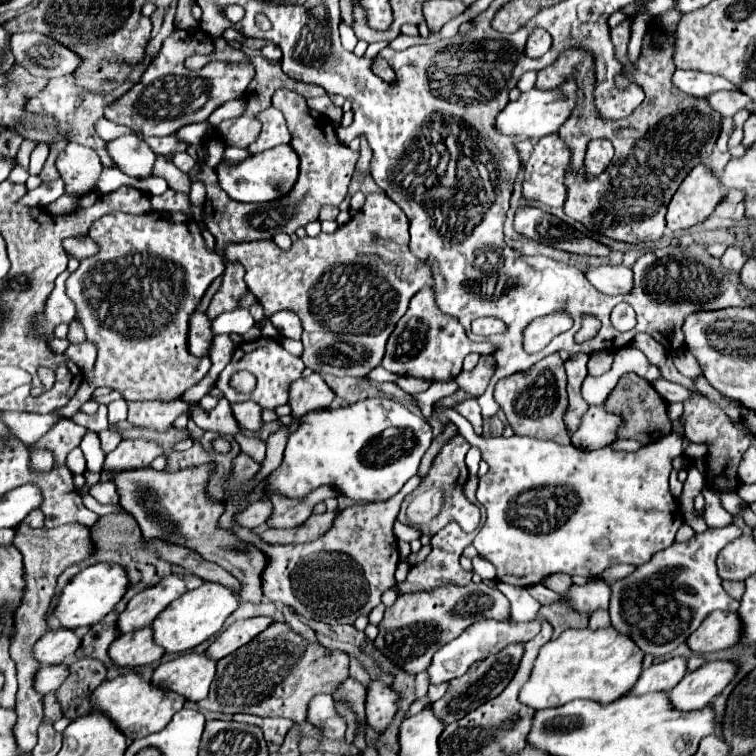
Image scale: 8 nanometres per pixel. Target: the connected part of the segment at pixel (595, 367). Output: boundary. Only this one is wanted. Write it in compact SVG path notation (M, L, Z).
M596 352L596 354L592 354L590 360L588 360L588 374L600 376L600 374L608 372L610 366L612 366L612 360L614 360L612 352Z

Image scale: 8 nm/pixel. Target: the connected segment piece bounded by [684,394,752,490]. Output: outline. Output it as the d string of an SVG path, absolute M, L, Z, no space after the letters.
M694 396L694 400L686 400L684 404L684 418L686 418L686 426L684 426L684 434L690 442L700 442L700 444L708 444L708 474L706 474L706 482L714 488L714 490L736 490L740 486L738 482L738 462L742 460L742 454L746 452L746 448L752 444L752 438L748 434L744 434L714 402L710 402L708 398Z

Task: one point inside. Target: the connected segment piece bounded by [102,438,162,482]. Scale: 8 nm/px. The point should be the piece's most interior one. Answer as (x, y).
(129, 454)

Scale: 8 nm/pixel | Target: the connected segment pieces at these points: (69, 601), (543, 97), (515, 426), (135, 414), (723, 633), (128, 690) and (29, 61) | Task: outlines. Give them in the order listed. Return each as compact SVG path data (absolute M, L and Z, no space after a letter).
M98 562L94 566L88 566L80 574L76 574L62 590L58 598L58 606L54 608L54 616L60 620L60 628L68 630L82 630L90 628L96 622L100 622L108 612L114 610L114 606L122 600L130 586L130 580L126 576L124 566L112 564L112 562Z
M566 78L560 88L554 90L540 90L540 88L532 88L526 94L520 94L520 98L516 102L508 102L506 108L498 114L498 124L496 128L502 134L510 134L510 136L526 136L526 138L542 138L546 134L556 132L570 116L570 112L576 108L578 96L576 96L576 82L574 78Z
M558 354L542 358L528 372L518 372L508 378L502 378L496 384L496 402L506 414L508 424L518 436L536 436L542 440L552 440L558 444L570 444L570 436L564 428L562 414L568 406L566 394L566 370Z
M156 400L128 402L128 420L134 426L152 428L158 432L166 432L182 412L188 414L186 402L176 402L176 400L170 400L170 402L156 402Z
M714 612L706 616L696 632L692 632L688 646L696 654L708 654L738 644L738 636L742 636L742 620L738 620L738 612Z
M134 672L102 682L92 694L92 704L100 712L108 714L128 740L136 740L136 738L142 738L142 736L148 736L148 734L154 734L154 732L160 732L162 728L166 728L168 722L172 720L172 716L178 710L182 710L184 702L186 702L184 696L178 696L170 690L160 690L150 680L146 680Z
M24 32L12 36L12 52L16 64L24 66L34 76L58 78L72 74L78 66L78 54L58 44L50 36L38 32Z

